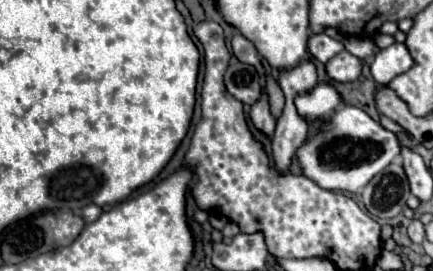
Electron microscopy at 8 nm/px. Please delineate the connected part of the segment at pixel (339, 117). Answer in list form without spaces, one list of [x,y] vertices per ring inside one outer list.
[[[344,106],[336,110],[320,130],[310,132],[310,140],[298,148],[296,160],[300,162],[304,176],[320,184],[324,190],[340,188],[356,194],[372,176],[382,172],[398,154],[400,142],[394,132],[386,130],[380,122],[372,120],[364,110]]]

